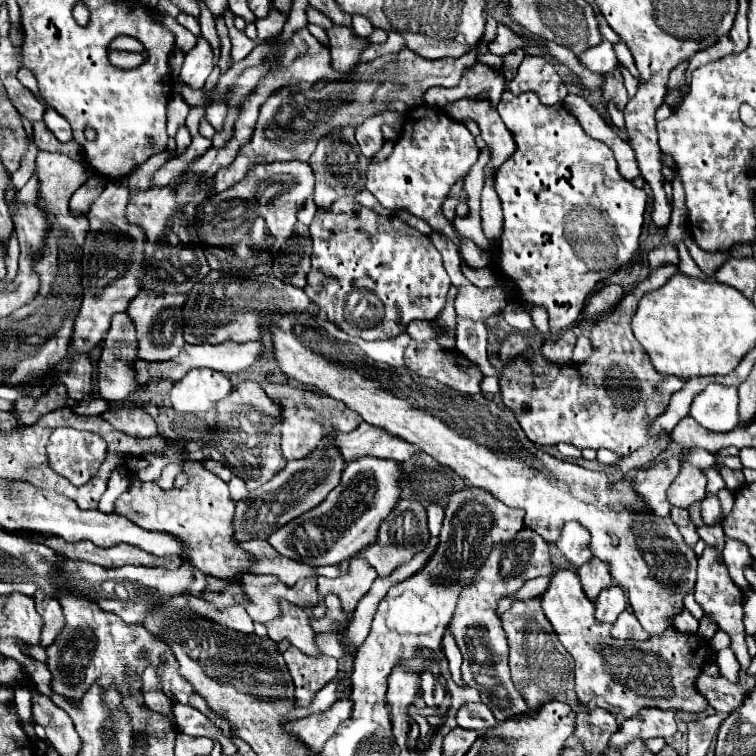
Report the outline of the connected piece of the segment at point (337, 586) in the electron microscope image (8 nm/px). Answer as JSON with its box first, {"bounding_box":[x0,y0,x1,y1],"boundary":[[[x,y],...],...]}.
{"bounding_box":[317,559,377,611],"boundary":[[[351,559],[345,575],[337,579],[319,577],[317,587],[321,597],[325,597],[327,593],[335,593],[341,599],[345,611],[353,611],[357,601],[369,591],[375,577],[377,573],[375,569],[371,569],[369,563],[363,563],[363,559]]]}

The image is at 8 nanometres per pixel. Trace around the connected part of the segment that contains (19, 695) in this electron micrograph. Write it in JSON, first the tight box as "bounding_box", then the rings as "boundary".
{"bounding_box":[15,685,31,725],"boundary":[[[19,685],[15,687],[15,705],[19,711],[19,717],[23,719],[23,725],[27,725],[31,721],[31,691],[23,685],[23,689],[19,689]]]}

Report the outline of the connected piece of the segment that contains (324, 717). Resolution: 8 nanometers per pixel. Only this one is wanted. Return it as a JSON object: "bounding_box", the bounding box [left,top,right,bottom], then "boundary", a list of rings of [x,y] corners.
{"bounding_box":[287,697,353,751],"boundary":[[[341,697],[327,711],[307,715],[287,725],[287,731],[295,731],[313,751],[321,751],[327,739],[337,731],[337,727],[349,719],[353,709],[353,699]]]}

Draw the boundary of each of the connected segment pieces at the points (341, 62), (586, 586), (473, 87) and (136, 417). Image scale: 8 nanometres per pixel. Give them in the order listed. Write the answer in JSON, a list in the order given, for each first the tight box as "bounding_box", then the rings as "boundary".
[{"bounding_box":[329,25,369,71],"boundary":[[[333,25],[333,31],[329,31],[329,43],[331,43],[331,67],[335,71],[351,71],[355,63],[359,63],[361,53],[369,47],[365,37],[359,37],[351,31],[351,27]]]},{"bounding_box":[577,557,611,603],"boundary":[[[593,557],[589,563],[579,567],[577,575],[581,579],[583,593],[587,595],[587,599],[591,603],[595,603],[599,593],[611,585],[611,575],[609,575],[607,567],[603,567],[603,563],[597,557]]]},{"bounding_box":[463,63,505,107],"boundary":[[[479,63],[465,71],[463,75],[463,97],[475,97],[479,93],[489,93],[489,99],[496,107],[505,91],[505,77],[495,71],[495,69],[487,69],[487,67],[479,67]]]},{"bounding_box":[103,407,159,437],"boundary":[[[121,407],[121,409],[109,409],[103,413],[103,417],[113,423],[115,429],[129,433],[133,437],[153,437],[159,433],[155,419],[145,413],[143,409],[129,409],[129,407]]]}]

